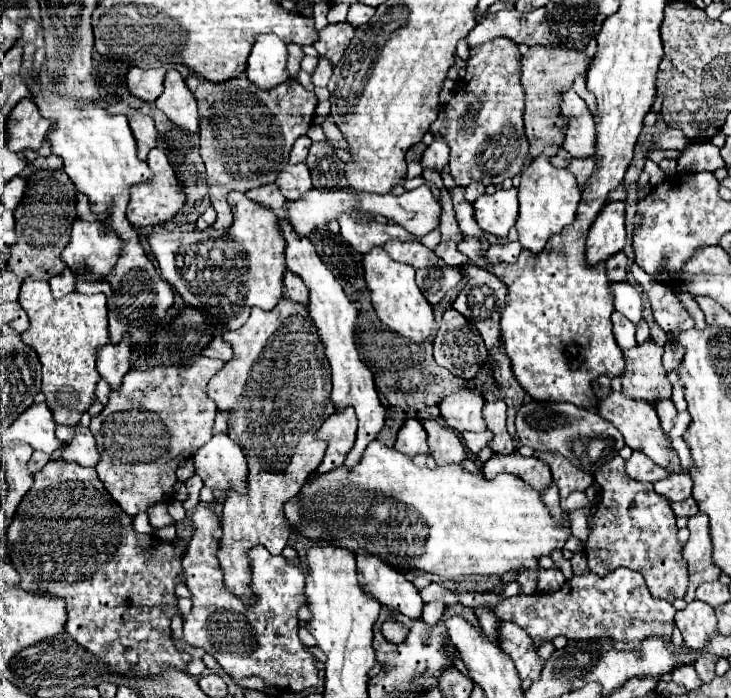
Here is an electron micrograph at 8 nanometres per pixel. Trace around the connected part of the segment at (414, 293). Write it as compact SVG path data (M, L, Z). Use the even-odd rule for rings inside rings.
M374 248L368 254L364 254L364 272L376 316L390 330L406 336L410 342L426 344L434 330L434 310L414 282L414 268L402 262L394 262L384 248Z

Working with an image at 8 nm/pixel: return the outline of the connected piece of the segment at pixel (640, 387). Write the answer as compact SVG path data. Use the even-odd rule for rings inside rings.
M646 340L644 344L636 344L630 350L624 350L626 372L622 376L622 392L636 400L670 398L672 384L666 378L666 370L662 366L662 346L654 344L654 340Z

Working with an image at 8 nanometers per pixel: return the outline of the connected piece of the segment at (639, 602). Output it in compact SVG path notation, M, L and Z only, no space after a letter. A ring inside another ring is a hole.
M618 568L608 576L598 576L594 572L586 576L574 576L554 594L506 598L498 602L494 612L500 620L514 622L524 628L534 640L534 646L564 634L568 640L610 638L614 640L614 648L634 650L649 636L662 636L669 642L674 630L676 610L670 602L654 600L650 596L642 574L628 568Z

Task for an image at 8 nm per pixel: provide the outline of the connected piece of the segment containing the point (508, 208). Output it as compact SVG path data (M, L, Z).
M496 190L492 196L482 194L474 204L474 220L478 226L494 236L508 236L508 230L518 218L518 190Z

